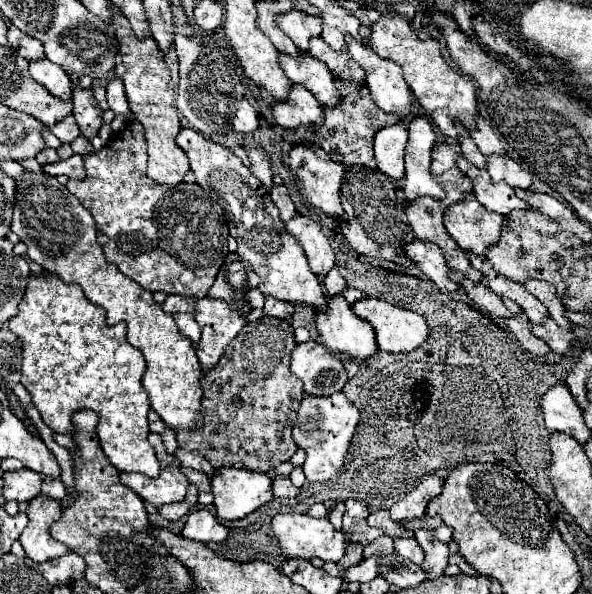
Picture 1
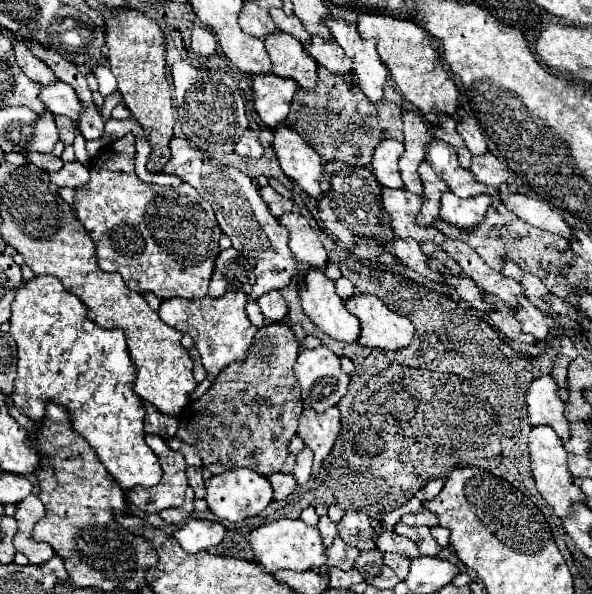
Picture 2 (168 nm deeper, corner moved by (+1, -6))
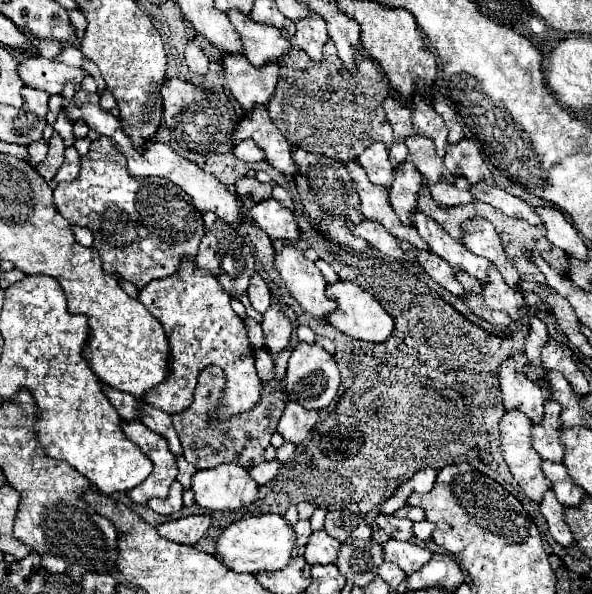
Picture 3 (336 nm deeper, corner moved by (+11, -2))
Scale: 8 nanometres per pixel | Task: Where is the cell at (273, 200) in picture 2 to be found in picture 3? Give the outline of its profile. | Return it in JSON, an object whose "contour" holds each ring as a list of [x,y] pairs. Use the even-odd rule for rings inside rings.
{"contour":[[[244,176],[244,178],[236,180],[236,194],[242,200],[242,204],[246,208],[250,208],[252,204],[256,204],[256,202],[272,196],[272,184],[262,184],[256,178]]]}

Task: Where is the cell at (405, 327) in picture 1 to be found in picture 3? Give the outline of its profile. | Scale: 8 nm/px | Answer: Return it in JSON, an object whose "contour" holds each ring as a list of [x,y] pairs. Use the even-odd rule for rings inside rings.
{"contour":[[[338,280],[338,282],[326,286],[326,294],[332,300],[336,300],[336,306],[338,306],[332,314],[326,316],[326,320],[332,326],[336,326],[340,332],[344,332],[356,340],[366,340],[366,342],[384,342],[390,338],[392,328],[394,328],[392,316],[378,304],[378,300],[372,294],[364,292],[358,284]]]}

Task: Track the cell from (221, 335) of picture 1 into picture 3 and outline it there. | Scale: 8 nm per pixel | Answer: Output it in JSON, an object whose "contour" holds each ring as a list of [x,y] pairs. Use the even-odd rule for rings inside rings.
{"contour":[[[184,260],[176,274],[152,280],[140,288],[138,300],[164,326],[172,352],[168,358],[168,378],[142,396],[146,404],[168,414],[186,410],[194,402],[198,374],[210,364],[224,370],[226,390],[230,392],[230,398],[220,400],[222,404],[214,414],[216,420],[228,420],[236,414],[250,412],[260,402],[262,384],[254,368],[254,348],[248,342],[246,326],[232,310],[228,292],[212,272],[198,268],[192,260]]]}

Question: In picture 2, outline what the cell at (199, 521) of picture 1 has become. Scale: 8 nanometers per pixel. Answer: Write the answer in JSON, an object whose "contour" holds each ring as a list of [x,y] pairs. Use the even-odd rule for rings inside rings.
{"contour":[[[188,520],[180,530],[174,532],[174,538],[186,552],[208,550],[210,546],[218,546],[224,538],[226,530],[222,524],[212,520]]]}

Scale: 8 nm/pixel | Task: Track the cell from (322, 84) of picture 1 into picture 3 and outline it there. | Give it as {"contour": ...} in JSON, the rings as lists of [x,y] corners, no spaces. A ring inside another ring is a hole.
{"contour":[[[236,10],[226,12],[226,16],[236,28],[236,32],[240,34],[242,46],[244,46],[242,54],[252,66],[260,68],[266,62],[276,62],[284,52],[290,52],[290,44],[280,34],[278,28],[256,24],[246,14],[236,12]]]}

